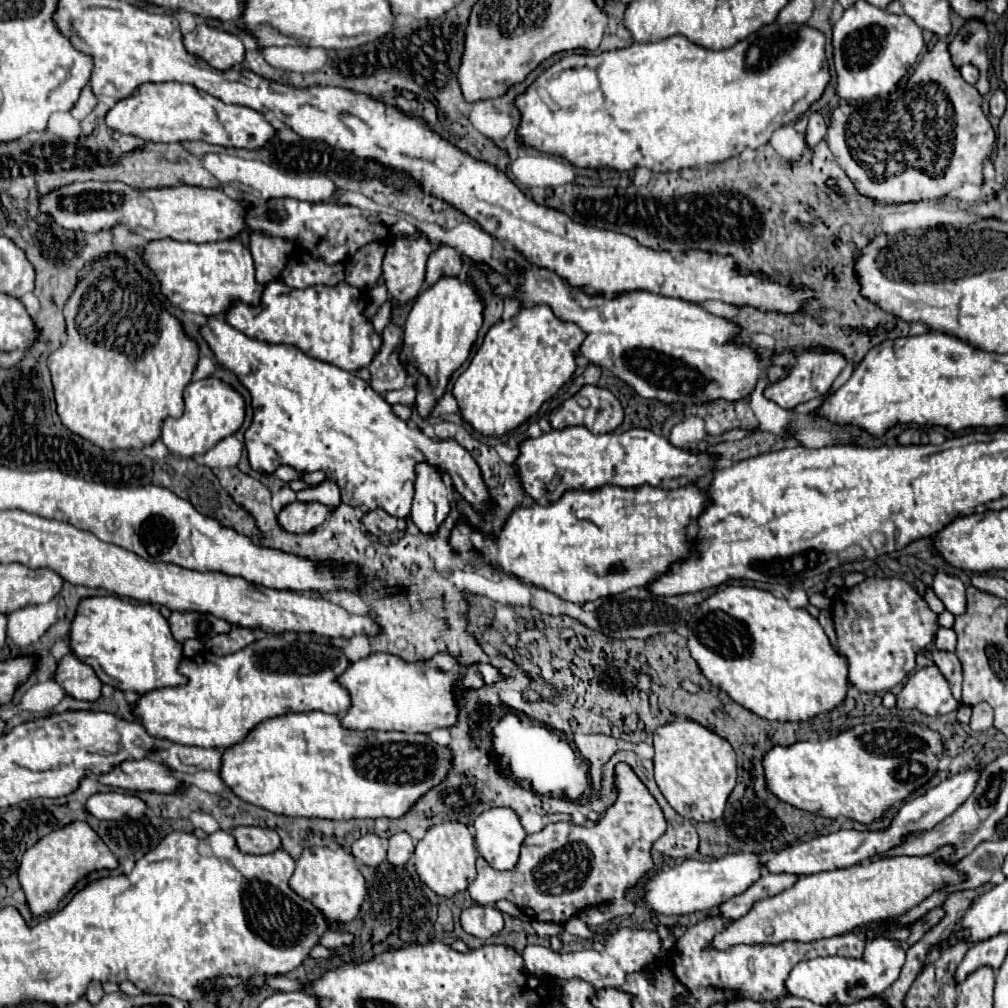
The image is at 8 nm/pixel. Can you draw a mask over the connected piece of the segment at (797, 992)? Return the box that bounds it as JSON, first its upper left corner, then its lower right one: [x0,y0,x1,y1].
[786,906,944,1006]

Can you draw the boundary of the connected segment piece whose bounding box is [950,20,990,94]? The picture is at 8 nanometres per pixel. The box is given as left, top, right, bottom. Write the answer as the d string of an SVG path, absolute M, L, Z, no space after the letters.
M966 20L966 24L956 32L954 40L950 42L950 54L954 60L954 66L972 64L980 70L978 90L982 94L988 92L988 56L986 56L986 42L988 42L988 30L982 20Z

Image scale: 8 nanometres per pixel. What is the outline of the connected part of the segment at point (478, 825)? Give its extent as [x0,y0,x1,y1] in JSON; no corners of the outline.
[474,806,526,870]

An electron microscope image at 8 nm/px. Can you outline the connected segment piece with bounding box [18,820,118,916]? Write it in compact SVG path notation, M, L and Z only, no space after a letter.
M70 822L58 830L52 830L46 834L46 838L40 838L30 850L24 852L18 878L26 892L28 906L34 916L40 916L44 912L50 912L58 906L62 896L86 874L92 870L102 868L116 868L118 860L108 850L108 846L102 842L102 838L86 824L86 822Z

